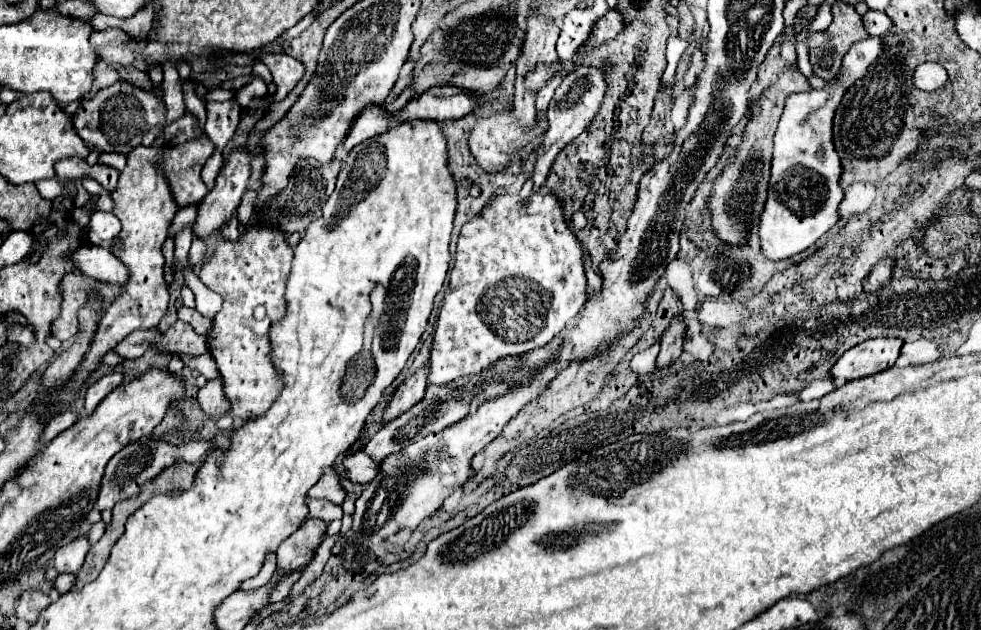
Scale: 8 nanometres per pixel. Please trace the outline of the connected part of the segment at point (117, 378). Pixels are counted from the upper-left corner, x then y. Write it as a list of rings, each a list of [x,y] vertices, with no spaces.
[[[114,371],[114,373],[108,373],[108,375],[100,377],[94,385],[90,385],[90,387],[86,389],[86,397],[84,397],[84,405],[86,405],[88,415],[96,409],[96,405],[98,405],[110,391],[114,391],[120,383],[124,383],[124,379],[126,379],[124,373]]]

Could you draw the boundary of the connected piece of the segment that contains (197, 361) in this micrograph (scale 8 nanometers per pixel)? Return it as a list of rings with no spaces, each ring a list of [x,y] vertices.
[[[164,351],[162,355],[178,355],[178,357],[184,361],[186,367],[190,367],[190,369],[198,369],[206,379],[214,379],[214,377],[218,377],[216,363],[214,363],[214,359],[212,359],[210,353],[192,357],[192,355],[186,355],[186,353],[168,353],[168,351]]]

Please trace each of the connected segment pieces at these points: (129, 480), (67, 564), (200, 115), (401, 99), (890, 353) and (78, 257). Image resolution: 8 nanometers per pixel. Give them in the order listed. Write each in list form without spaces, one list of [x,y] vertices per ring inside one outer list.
[[[144,437],[140,441],[128,443],[106,465],[106,473],[104,473],[104,479],[102,479],[102,489],[100,489],[100,495],[98,495],[98,501],[96,501],[96,509],[98,511],[112,509],[120,499],[126,499],[128,495],[136,495],[136,491],[140,491],[140,483],[146,483],[148,479],[152,479],[152,475],[158,475],[164,467],[168,467],[168,463],[172,463],[172,461],[176,461],[179,458],[193,463],[211,449],[211,440],[194,440],[178,446],[172,445],[172,443],[164,441],[164,439]]]
[[[78,537],[72,543],[60,547],[54,555],[56,569],[60,573],[76,573],[82,567],[88,549],[90,549],[90,543],[88,543],[86,537]]]
[[[184,83],[184,101],[186,101],[186,107],[188,111],[198,119],[200,127],[204,125],[206,121],[206,105],[202,99],[198,99],[198,95],[194,93],[194,83]]]
[[[404,89],[404,93],[401,93],[396,100],[394,100],[390,104],[385,104],[385,109],[389,112],[394,112],[400,110],[405,106],[406,102],[408,102],[412,98],[412,89]]]
[[[888,337],[868,339],[852,347],[852,351],[846,351],[838,359],[838,363],[832,367],[832,377],[838,383],[844,383],[856,377],[860,379],[886,371],[896,363],[900,355],[900,347],[902,347],[900,339],[888,339]]]
[[[82,245],[78,251],[72,253],[72,261],[78,263],[80,271],[88,277],[94,277],[98,281],[110,281],[122,285],[128,277],[126,267],[110,253],[110,249],[98,247],[98,245]]]

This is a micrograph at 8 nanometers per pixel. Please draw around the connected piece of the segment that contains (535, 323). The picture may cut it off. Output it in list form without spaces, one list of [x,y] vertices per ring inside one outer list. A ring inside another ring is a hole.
[[[526,189],[518,195],[502,193],[462,227],[456,263],[450,271],[450,291],[440,307],[440,319],[430,351],[432,371],[428,383],[452,383],[460,377],[480,373],[498,359],[520,357],[532,349],[544,347],[580,313],[586,303],[588,295],[582,267],[582,245],[564,219],[562,203],[554,193],[542,195],[540,191],[528,195],[528,203],[524,203],[526,195]]]

